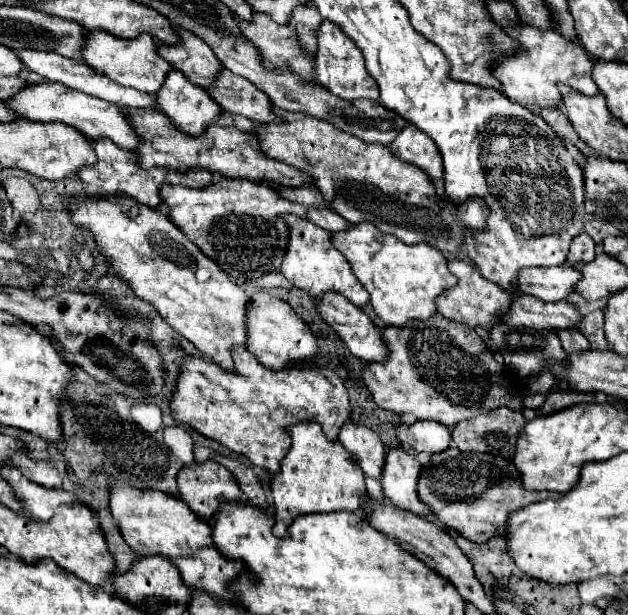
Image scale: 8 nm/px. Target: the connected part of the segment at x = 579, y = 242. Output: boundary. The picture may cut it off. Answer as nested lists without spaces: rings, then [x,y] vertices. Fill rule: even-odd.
[[[581,233],[573,239],[569,255],[567,255],[567,263],[569,265],[577,265],[577,263],[589,263],[595,257],[595,243],[587,233]]]

